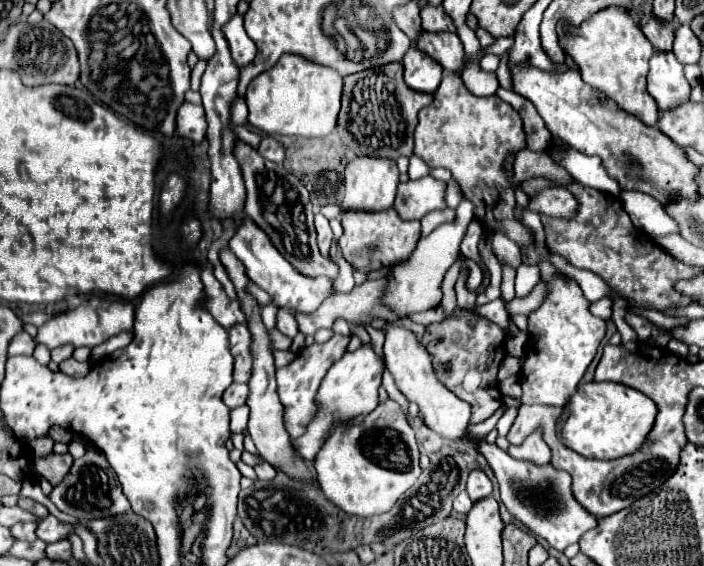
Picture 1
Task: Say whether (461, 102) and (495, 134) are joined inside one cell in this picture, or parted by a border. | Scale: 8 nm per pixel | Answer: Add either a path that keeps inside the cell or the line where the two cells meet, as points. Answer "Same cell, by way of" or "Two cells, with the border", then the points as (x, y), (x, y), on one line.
Same cell, by way of (466, 107), (479, 126), (491, 126)

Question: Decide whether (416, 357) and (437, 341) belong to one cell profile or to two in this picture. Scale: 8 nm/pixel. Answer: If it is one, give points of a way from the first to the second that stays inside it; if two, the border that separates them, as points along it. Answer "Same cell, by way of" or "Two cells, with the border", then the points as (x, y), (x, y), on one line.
Two cells, with the border (419, 340), (419, 344), (426, 348), (427, 352), (431, 355), (434, 373), (436, 373), (438, 379), (456, 397), (463, 399), (471, 405), (471, 416)

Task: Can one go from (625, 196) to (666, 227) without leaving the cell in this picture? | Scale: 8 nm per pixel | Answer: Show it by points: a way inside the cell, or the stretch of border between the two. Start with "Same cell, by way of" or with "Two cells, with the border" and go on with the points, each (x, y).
Same cell, by way of (646, 210)

